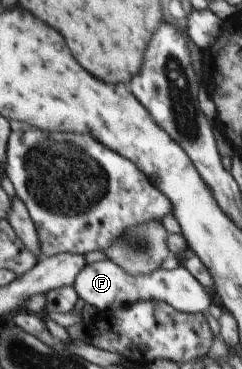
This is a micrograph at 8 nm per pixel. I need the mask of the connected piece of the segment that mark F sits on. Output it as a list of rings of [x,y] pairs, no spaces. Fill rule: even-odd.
[[[109,259],[87,263],[75,277],[73,289],[87,304],[98,310],[107,310],[111,304],[133,304],[135,301],[153,299],[168,302],[173,308],[184,313],[206,314],[209,305],[216,302],[183,266],[172,270],[159,268],[149,275],[131,276]]]

